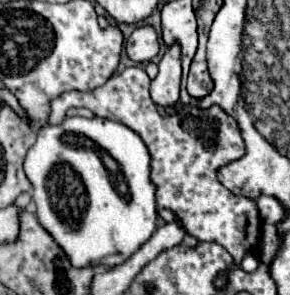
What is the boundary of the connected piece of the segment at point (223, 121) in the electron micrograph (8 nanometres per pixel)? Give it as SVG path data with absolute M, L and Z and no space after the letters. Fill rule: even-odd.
M129 67L93 91L69 91L59 95L51 101L49 123L63 123L65 113L71 107L87 107L99 117L123 123L143 139L151 155L149 179L153 179L157 191L157 207L171 209L189 235L199 241L221 243L239 265L249 251L257 249L261 241L261 217L255 201L235 197L217 179L217 171L223 165L245 155L245 141L241 139L237 121L221 111L221 107L213 105L207 111L187 107L171 115L159 115L157 105L149 97L149 75L141 67ZM189 117L193 123L191 131L185 129Z

